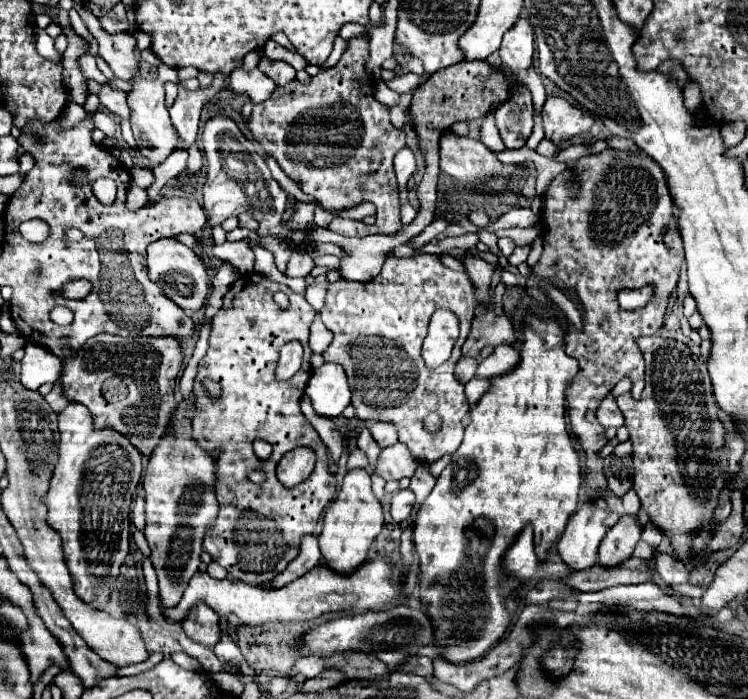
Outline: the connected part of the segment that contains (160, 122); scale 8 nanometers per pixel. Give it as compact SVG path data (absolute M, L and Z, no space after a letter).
M139 76L139 80L133 80L133 92L127 96L129 108L131 108L131 128L133 128L133 138L137 142L139 154L145 156L151 166L159 166L167 160L177 150L177 132L171 124L167 106L165 106L165 92L163 84L157 80L149 80Z

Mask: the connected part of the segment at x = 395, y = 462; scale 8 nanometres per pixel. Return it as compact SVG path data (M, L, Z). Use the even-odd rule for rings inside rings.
M395 444L385 450L381 450L379 464L377 464L377 474L385 480L401 480L405 476L413 476L419 466L419 460L411 456L409 448L405 444Z

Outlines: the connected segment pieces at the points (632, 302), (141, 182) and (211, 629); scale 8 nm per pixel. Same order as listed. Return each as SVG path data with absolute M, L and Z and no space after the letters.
M639 288L639 292L621 292L619 294L619 304L623 310L635 310L641 308L651 300L651 288Z
M131 168L129 172L131 172L131 180L133 180L133 184L137 184L137 186L141 186L141 188L151 186L153 180L155 180L153 170L147 170L147 168Z
M199 600L187 612L187 618L183 622L183 630L195 642L199 642L207 648L215 648L215 644L221 638L219 624L221 624L221 620L215 614L215 610L211 610L207 604L203 604L203 600Z

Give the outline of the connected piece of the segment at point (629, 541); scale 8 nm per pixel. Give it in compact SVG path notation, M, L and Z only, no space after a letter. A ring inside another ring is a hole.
M623 516L603 538L599 546L599 566L613 568L631 558L641 538L641 526L635 516Z

